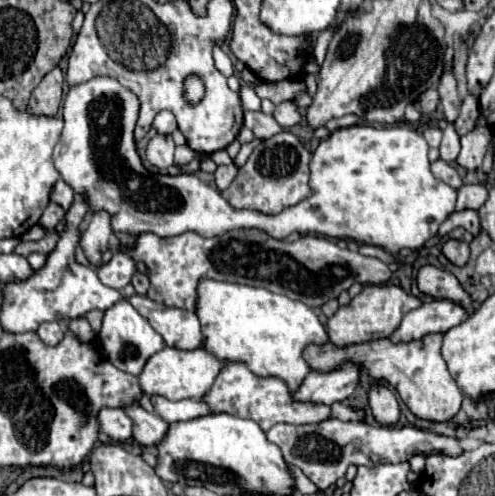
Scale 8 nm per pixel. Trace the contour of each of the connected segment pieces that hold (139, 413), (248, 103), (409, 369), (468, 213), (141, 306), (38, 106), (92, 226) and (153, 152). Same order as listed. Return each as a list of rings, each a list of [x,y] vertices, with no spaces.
[[[139,400],[125,406],[123,412],[127,412],[127,416],[131,416],[131,420],[133,420],[135,442],[141,442],[141,444],[153,448],[157,442],[163,440],[163,436],[167,432],[167,422],[163,418],[159,418],[157,414],[151,414],[145,408],[141,408]]]
[[[241,86],[239,96],[243,102],[243,110],[259,110],[259,98],[251,86]]]
[[[429,334],[423,340],[415,340],[407,344],[405,342],[393,344],[391,340],[383,338],[383,340],[357,344],[349,348],[335,348],[333,344],[327,344],[323,348],[309,346],[305,358],[315,370],[331,370],[345,360],[361,362],[369,372],[369,376],[373,376],[375,380],[387,380],[391,386],[395,386],[401,398],[405,400],[405,404],[409,406],[409,410],[417,418],[445,422],[459,412],[463,392],[459,390],[459,386],[455,384],[453,376],[445,366],[445,360],[441,356],[441,338],[443,338],[441,334]]]
[[[461,210],[461,212],[453,212],[443,224],[441,224],[441,228],[439,228],[439,234],[441,236],[445,236],[445,234],[449,234],[453,228],[457,228],[457,226],[461,226],[461,228],[465,228],[465,230],[469,230],[471,234],[477,234],[479,232],[479,214],[475,212],[475,210]]]
[[[139,294],[131,296],[129,302],[149,320],[155,332],[163,336],[167,346],[179,348],[179,350],[203,348],[205,338],[195,312],[187,312],[181,308],[167,308]]]
[[[55,66],[41,82],[39,86],[31,92],[31,100],[27,110],[31,114],[45,114],[45,116],[55,116],[59,112],[63,96],[63,72],[59,66]]]
[[[105,210],[93,212],[93,218],[87,224],[87,230],[81,234],[81,246],[89,258],[91,264],[101,264],[101,254],[107,250],[109,236],[113,234],[111,228],[111,216]]]
[[[155,134],[147,144],[147,160],[157,168],[173,166],[175,142],[171,134]]]

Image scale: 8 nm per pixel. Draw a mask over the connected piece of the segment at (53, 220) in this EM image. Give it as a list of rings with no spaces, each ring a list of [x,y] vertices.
[[[49,202],[49,206],[45,208],[45,212],[43,212],[43,216],[41,216],[39,224],[41,224],[43,228],[47,228],[47,230],[53,230],[53,228],[55,228],[55,224],[63,220],[63,216],[65,216],[65,210],[63,210],[59,204]]]

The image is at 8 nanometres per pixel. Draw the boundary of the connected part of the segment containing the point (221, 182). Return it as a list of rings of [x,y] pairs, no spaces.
[[[231,162],[229,166],[219,166],[215,170],[215,184],[217,184],[217,188],[225,190],[233,182],[233,178],[237,176],[237,172],[239,172],[239,166],[235,162]]]

